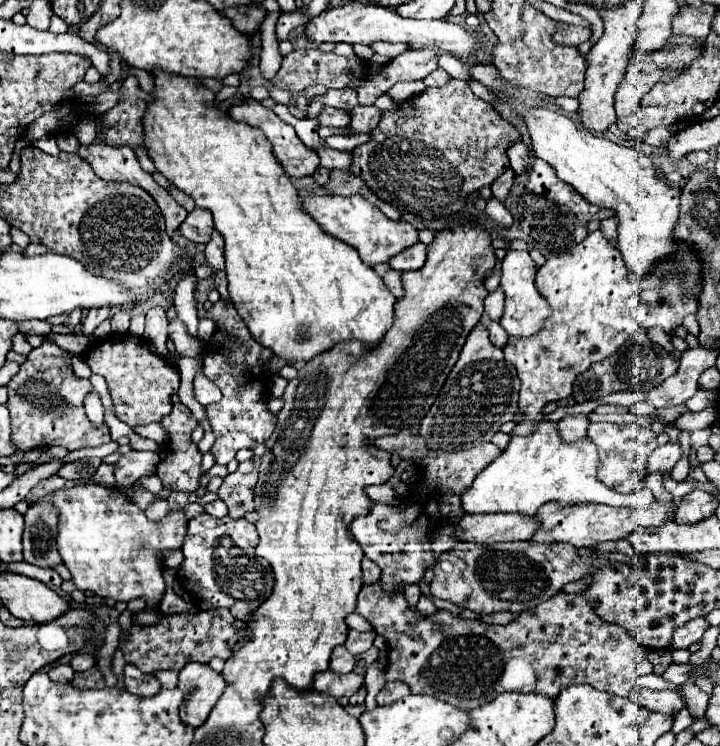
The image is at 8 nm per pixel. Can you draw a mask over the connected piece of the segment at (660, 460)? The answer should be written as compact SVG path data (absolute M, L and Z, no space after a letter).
M668 441L668 443L654 449L654 453L648 459L648 471L660 471L662 469L664 473L668 473L678 463L680 457L682 457L680 445Z

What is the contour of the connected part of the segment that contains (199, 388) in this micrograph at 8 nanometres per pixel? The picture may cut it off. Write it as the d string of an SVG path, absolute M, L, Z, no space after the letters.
M202 371L196 373L194 393L196 393L196 401L198 401L200 405L204 405L204 407L210 405L210 403L216 403L216 401L222 397L220 389L218 389L210 379L206 379L206 377L202 375Z

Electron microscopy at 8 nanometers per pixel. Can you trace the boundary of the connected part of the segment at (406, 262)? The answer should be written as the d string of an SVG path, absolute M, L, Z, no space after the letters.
M416 243L412 247L408 247L406 251L394 255L388 265L392 269L398 269L398 271L416 271L424 265L426 261L426 245L424 243Z

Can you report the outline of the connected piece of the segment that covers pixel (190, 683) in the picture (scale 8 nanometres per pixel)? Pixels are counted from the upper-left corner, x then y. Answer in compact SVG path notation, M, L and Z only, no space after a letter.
M188 663L180 671L178 689L186 693L186 701L180 709L180 719L190 727L200 727L216 705L226 681L210 665Z

